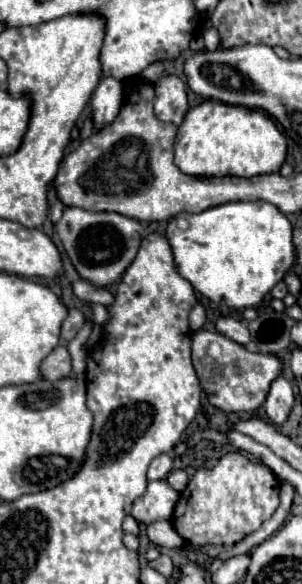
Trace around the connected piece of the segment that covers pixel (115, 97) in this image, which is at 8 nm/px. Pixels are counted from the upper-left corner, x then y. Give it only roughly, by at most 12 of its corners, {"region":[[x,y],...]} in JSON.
{"region":[[102,78],[90,100],[96,130],[112,124],[122,104],[122,82]]}

